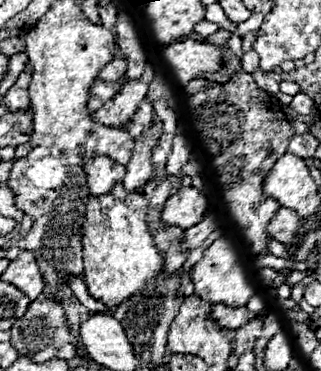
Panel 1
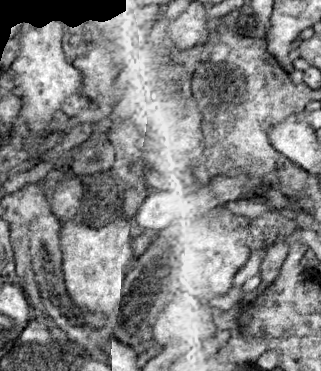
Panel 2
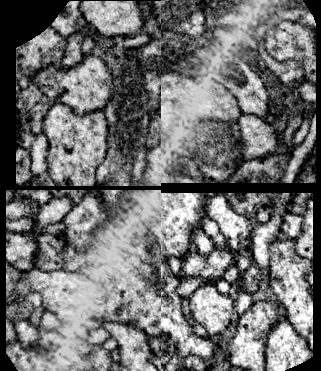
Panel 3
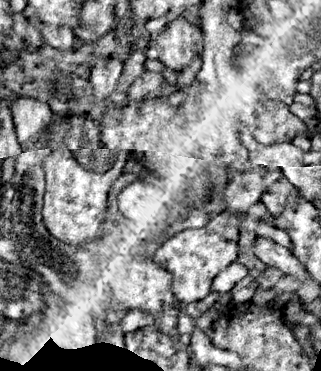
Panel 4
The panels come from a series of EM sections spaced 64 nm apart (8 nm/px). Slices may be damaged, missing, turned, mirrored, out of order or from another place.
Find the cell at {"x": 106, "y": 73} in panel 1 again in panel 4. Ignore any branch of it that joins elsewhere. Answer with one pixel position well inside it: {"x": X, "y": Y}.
{"x": 62, "y": 38}

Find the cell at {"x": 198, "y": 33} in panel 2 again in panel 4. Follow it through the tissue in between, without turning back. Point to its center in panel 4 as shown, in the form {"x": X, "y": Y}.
{"x": 174, "y": 43}

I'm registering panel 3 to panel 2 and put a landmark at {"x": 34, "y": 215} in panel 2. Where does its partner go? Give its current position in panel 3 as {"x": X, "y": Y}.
{"x": 265, "y": 101}

